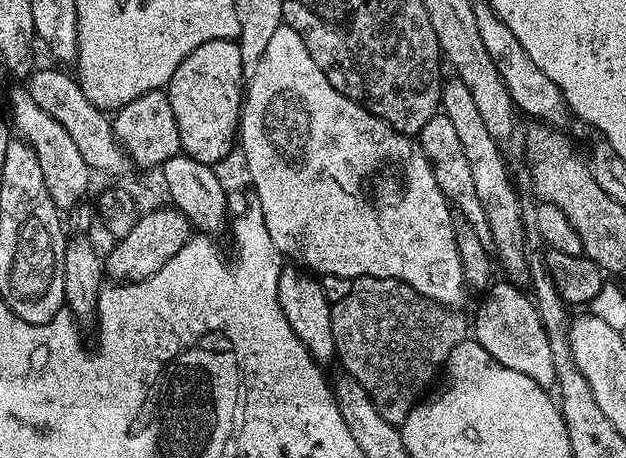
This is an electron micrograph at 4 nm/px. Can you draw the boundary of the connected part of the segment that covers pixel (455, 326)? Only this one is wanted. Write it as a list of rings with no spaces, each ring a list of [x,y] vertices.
[[[361,275],[351,280],[349,297],[330,306],[335,354],[339,359],[343,358],[342,370],[353,376],[365,393],[369,393],[373,405],[377,405],[377,413],[396,425],[403,424],[405,417],[409,417],[411,410],[420,402],[427,382],[438,371],[440,374],[453,349],[457,349],[457,345],[461,345],[469,335],[469,319],[462,315],[462,310],[434,303],[414,291],[408,283],[396,279]]]

